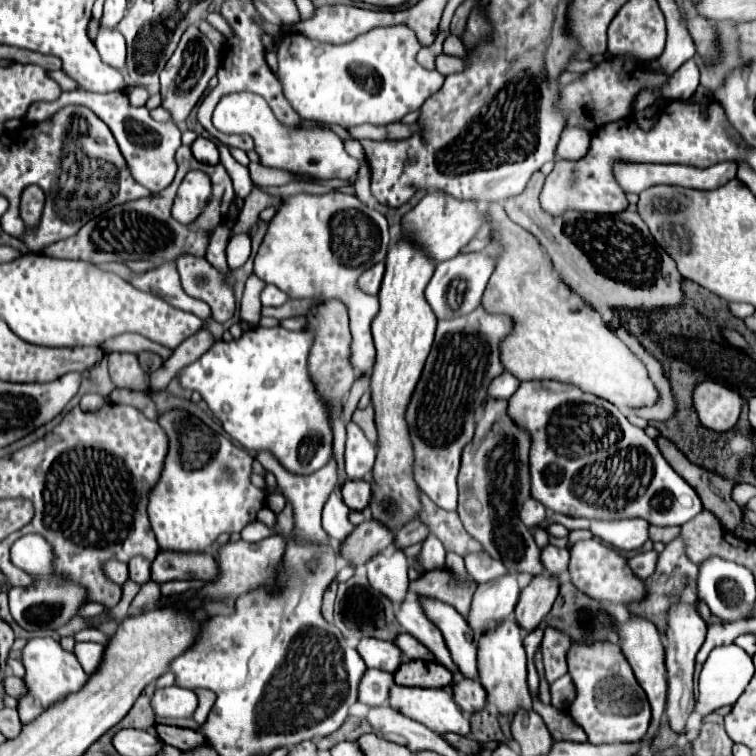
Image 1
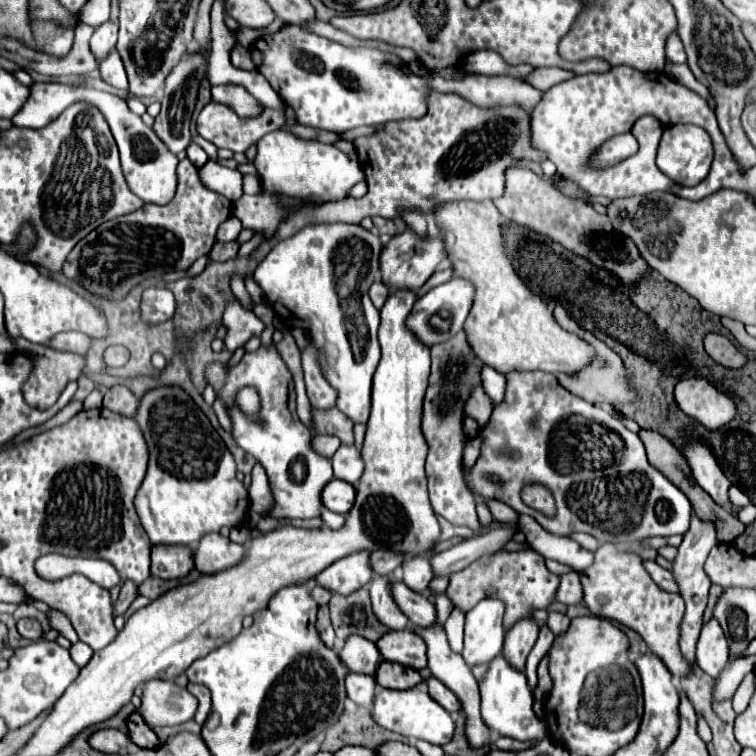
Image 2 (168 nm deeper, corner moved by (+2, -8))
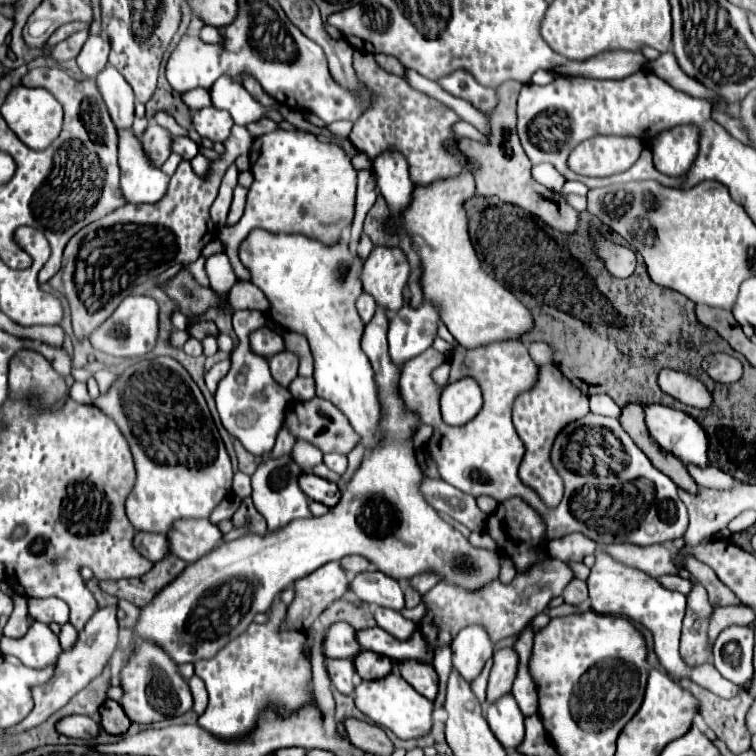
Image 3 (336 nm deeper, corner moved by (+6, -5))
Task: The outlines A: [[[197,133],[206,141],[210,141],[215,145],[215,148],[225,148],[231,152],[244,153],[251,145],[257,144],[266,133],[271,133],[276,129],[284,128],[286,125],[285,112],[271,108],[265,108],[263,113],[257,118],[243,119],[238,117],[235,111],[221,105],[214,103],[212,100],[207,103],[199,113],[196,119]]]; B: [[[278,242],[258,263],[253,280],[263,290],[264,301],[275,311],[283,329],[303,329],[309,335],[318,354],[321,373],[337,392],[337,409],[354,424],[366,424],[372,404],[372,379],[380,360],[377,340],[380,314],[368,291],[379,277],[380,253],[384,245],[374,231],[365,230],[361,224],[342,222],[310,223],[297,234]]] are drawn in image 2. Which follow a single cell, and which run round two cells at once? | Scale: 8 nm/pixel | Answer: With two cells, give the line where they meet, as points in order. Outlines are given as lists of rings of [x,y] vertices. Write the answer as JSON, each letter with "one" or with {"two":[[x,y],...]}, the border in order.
{"A":"one","B":"one"}

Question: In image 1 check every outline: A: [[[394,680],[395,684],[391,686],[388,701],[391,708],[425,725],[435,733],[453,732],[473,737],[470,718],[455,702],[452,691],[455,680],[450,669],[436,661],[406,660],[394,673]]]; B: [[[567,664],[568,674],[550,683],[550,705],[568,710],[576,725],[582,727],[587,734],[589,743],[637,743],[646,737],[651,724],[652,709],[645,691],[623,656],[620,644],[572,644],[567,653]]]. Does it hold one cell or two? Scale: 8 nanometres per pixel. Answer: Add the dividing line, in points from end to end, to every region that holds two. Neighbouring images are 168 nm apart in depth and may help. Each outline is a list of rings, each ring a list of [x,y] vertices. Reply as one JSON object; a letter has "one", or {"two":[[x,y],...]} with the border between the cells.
{"A":{"two":[[395,684],[426,688],[451,688]]},"B":{"two":[[567,674],[570,676],[575,689],[575,696],[568,709]]}}

